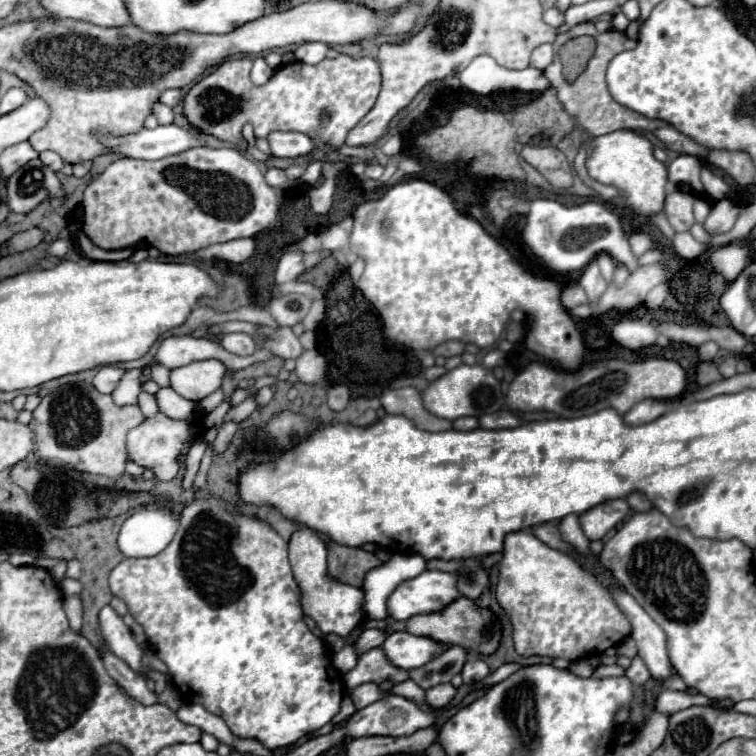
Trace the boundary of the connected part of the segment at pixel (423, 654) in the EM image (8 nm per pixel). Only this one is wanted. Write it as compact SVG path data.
M395 631L385 639L381 649L391 665L409 671L439 657L445 651L445 645L429 637L417 637L407 631Z

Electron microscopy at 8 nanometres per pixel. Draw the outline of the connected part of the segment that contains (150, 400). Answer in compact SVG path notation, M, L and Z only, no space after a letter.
M141 393L139 395L139 407L141 407L141 411L143 411L145 417L155 417L159 413L159 407L157 407L155 397L149 395L149 393Z

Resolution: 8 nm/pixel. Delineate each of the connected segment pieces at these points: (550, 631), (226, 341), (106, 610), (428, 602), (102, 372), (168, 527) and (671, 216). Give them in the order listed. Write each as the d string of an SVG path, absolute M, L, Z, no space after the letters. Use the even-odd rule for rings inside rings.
M515 531L505 537L495 595L499 605L509 613L509 619L513 623L515 651L525 657L539 655L551 659L563 657L577 661L581 657L599 655L631 635L631 623L613 601L611 591L593 573L583 569L575 559L571 559L563 551L551 549L543 541L537 541L537 537L533 537L533 533L529 531Z
M227 333L221 337L221 345L235 355L251 355L257 349L257 343L247 333Z
M105 605L99 613L99 629L109 645L109 649L129 663L131 669L141 673L141 647L135 643L129 627L123 623L123 617L117 615L117 611L111 605Z
M427 569L415 579L403 581L389 597L387 611L397 621L407 621L413 615L427 615L445 609L459 599L457 577L453 573Z
M107 365L107 367L101 367L101 369L97 371L97 375L91 379L91 383L93 383L93 385L97 387L97 391L101 391L101 393L113 393L113 389L117 387L119 379L123 377L123 373L125 373L125 369Z
M149 505L131 513L121 525L117 545L125 557L153 557L177 533L177 519L169 505Z
M671 191L665 197L663 211L675 231L689 231L689 227L695 223L693 201L695 201L695 197L691 193L681 193L681 191Z

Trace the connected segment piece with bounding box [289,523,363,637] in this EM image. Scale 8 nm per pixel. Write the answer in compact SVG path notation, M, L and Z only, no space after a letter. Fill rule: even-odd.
M295 523L295 531L291 533L289 539L289 561L293 567L293 575L297 579L297 583L301 585L303 591L303 609L307 615L311 615L319 627L321 633L335 633L335 635L349 635L353 631L353 627L357 627L363 621L361 615L361 605L363 605L363 591L359 587L353 585L343 585L333 581L331 577L327 577L325 569L325 561L327 561L327 549L323 545L323 541L319 539L317 531L313 531L311 527L303 525L303 523Z

